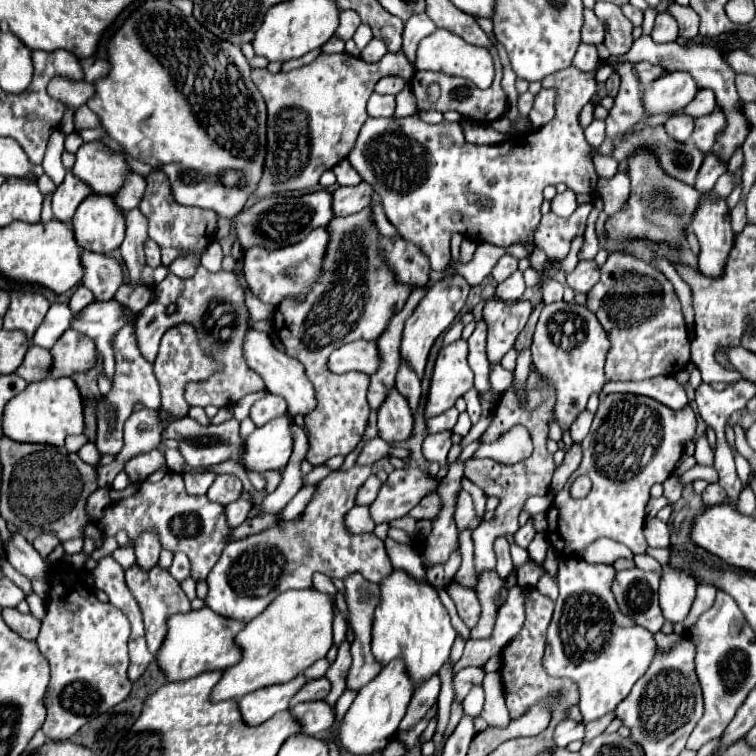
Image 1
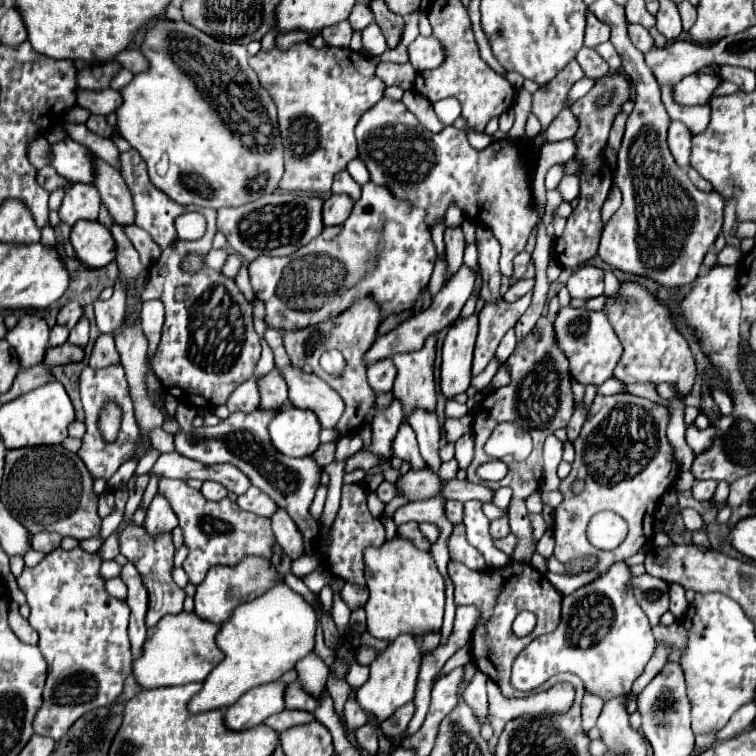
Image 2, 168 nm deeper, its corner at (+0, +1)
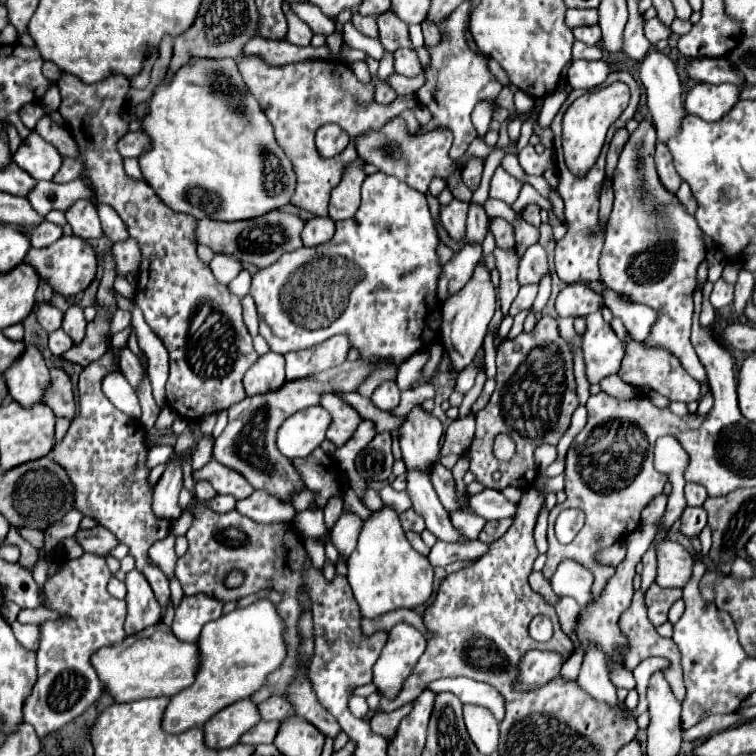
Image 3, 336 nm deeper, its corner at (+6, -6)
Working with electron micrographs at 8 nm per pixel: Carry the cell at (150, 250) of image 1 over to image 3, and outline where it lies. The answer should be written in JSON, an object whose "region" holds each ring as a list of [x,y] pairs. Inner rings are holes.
{"region":[[[98,204],[96,210],[98,210],[100,222],[102,222],[102,230],[104,230],[104,234],[106,234],[108,240],[120,242],[120,240],[126,240],[128,238],[128,230],[126,230],[126,226],[122,224],[120,216],[116,214],[116,210],[112,206]]]}

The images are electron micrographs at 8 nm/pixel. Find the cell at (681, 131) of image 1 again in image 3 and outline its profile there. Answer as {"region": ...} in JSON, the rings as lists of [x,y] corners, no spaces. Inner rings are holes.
{"region":[[[658,142],[656,144],[656,154],[654,154],[654,162],[656,162],[656,172],[660,176],[660,182],[664,182],[664,188],[668,188],[668,192],[676,194],[678,188],[680,188],[680,182],[682,178],[678,176],[678,172],[674,170],[674,164],[672,164],[672,156],[666,148],[666,144]]]}

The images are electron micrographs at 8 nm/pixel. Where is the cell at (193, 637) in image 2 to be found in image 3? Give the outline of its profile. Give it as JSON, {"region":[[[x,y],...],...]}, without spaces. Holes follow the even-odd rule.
{"region":[[[162,622],[138,632],[136,636],[124,636],[120,644],[100,648],[92,656],[92,666],[98,672],[104,692],[114,698],[114,702],[134,702],[154,696],[174,696],[194,682],[198,668],[198,648],[196,644],[180,642],[170,626]]]}

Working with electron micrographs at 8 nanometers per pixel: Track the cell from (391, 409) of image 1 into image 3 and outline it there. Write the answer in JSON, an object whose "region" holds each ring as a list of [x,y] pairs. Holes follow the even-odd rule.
{"region":[[[408,470],[408,496],[412,500],[412,508],[426,520],[426,528],[442,542],[466,542],[468,538],[456,532],[450,522],[450,514],[440,504],[428,474],[420,470]]]}

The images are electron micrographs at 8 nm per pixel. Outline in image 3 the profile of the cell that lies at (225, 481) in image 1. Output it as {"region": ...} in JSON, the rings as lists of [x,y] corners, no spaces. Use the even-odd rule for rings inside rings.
{"region":[[[198,480],[196,482],[196,496],[198,496],[198,500],[210,500],[212,496],[216,496],[216,492],[206,480]]]}

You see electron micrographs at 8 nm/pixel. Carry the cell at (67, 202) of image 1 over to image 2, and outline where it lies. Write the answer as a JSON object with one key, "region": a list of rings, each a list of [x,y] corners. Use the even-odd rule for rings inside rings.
{"region":[[[74,183],[72,187],[66,189],[58,215],[62,223],[74,225],[80,219],[90,219],[90,221],[98,219],[98,209],[100,209],[98,189],[94,189],[94,185]]]}

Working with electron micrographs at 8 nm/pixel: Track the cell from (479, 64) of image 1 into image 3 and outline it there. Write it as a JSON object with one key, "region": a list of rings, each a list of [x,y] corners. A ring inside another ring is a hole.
{"region":[[[398,48],[394,52],[394,70],[402,76],[408,76],[408,78],[414,78],[422,72],[420,68],[420,62],[418,62],[418,54],[416,50],[410,50],[410,48]]]}

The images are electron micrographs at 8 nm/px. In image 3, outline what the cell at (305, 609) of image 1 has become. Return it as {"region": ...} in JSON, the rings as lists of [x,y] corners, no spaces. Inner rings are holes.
{"region":[[[262,598],[248,608],[236,608],[220,620],[206,624],[200,632],[200,640],[196,640],[200,652],[196,680],[192,686],[170,698],[162,716],[162,728],[168,734],[180,734],[188,728],[204,726],[222,708],[260,690],[266,676],[272,674],[286,656],[282,630],[284,624],[268,598]]]}

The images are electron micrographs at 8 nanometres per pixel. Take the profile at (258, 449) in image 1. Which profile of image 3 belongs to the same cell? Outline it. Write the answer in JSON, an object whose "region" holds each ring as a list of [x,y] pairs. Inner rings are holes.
{"region":[[[310,406],[292,414],[278,430],[278,450],[290,460],[306,458],[322,444],[330,424],[332,418],[322,406]]]}

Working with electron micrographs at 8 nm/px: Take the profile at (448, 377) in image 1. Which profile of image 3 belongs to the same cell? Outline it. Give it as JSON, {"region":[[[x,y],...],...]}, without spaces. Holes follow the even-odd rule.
{"region":[[[480,262],[480,264],[476,264],[476,268],[472,272],[472,280],[468,280],[468,284],[460,292],[456,292],[456,296],[450,296],[442,304],[442,316],[444,316],[442,344],[448,350],[448,358],[456,372],[466,368],[474,360],[476,350],[484,342],[484,336],[488,332],[488,324],[494,316],[494,310],[496,310],[496,290],[490,282],[490,270],[486,268],[484,262]]]}

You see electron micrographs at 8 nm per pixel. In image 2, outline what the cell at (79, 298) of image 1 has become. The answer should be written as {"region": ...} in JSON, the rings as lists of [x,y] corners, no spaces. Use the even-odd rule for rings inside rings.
{"region":[[[116,283],[112,299],[108,299],[108,301],[96,299],[94,301],[96,323],[102,333],[112,333],[120,325],[122,315],[124,315],[124,301],[126,301],[126,293],[120,289],[120,283]]]}

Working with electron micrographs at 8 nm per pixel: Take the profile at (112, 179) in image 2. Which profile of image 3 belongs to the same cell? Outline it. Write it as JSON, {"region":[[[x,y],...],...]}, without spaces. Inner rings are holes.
{"region":[[[40,118],[38,124],[38,134],[42,134],[42,138],[46,142],[52,142],[52,146],[62,154],[62,156],[76,156],[78,146],[74,144],[74,138],[68,134],[68,130],[64,126],[58,126],[54,120],[50,118]]]}

